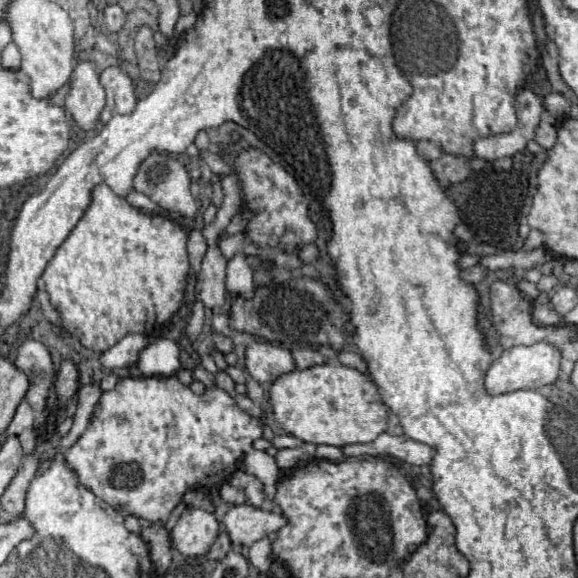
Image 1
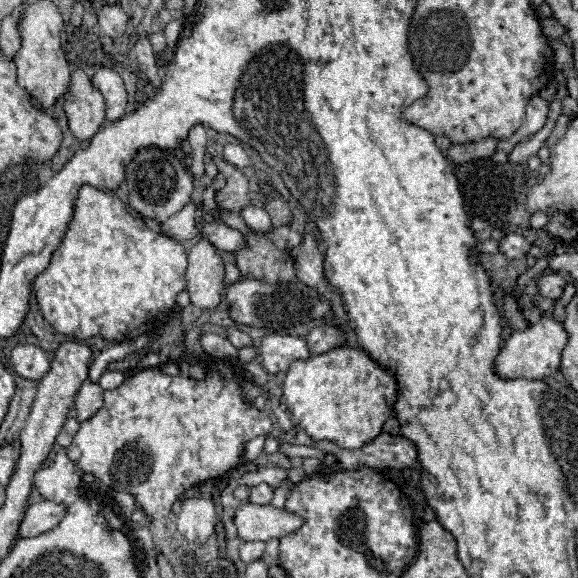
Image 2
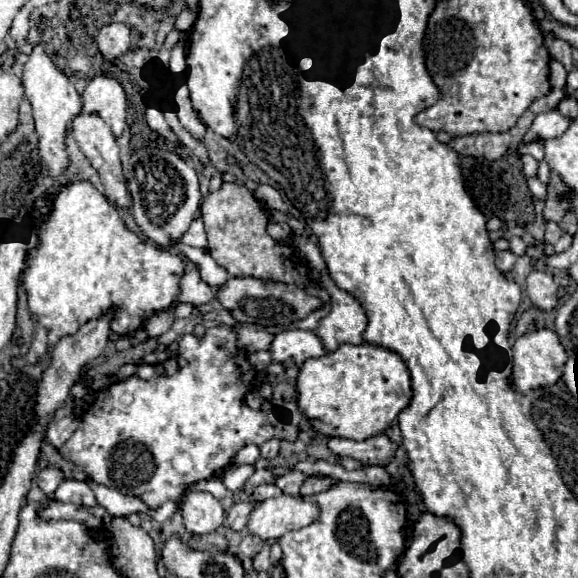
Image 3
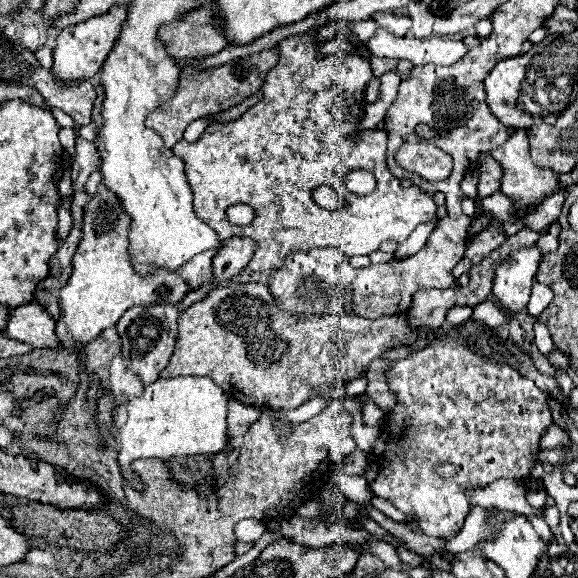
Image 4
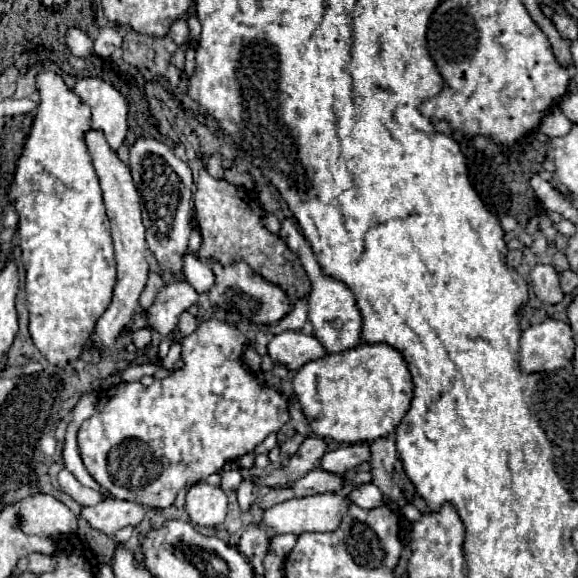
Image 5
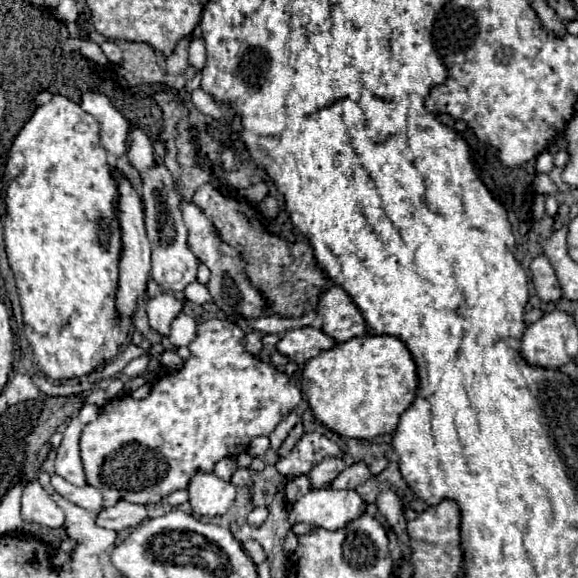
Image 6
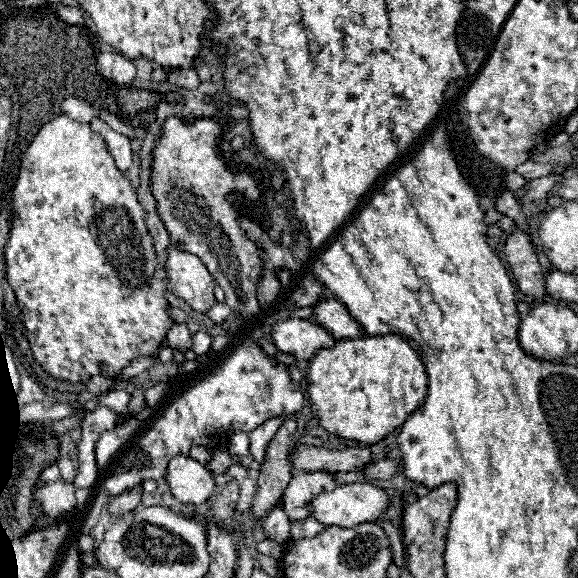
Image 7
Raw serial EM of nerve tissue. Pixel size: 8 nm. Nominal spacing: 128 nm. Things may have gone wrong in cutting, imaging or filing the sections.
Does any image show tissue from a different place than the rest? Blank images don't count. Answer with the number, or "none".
4

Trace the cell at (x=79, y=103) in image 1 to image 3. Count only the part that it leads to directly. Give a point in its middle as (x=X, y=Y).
(x=95, y=138)

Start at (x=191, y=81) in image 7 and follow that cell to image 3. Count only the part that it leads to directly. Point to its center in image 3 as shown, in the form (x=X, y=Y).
(x=185, y=20)

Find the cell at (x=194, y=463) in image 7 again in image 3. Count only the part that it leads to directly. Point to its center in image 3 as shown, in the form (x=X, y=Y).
(x=202, y=514)

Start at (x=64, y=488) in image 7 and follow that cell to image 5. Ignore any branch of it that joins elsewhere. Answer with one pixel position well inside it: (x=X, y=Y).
(x=41, y=514)

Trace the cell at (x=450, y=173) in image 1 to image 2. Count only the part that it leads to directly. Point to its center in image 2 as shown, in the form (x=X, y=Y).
(x=479, y=150)

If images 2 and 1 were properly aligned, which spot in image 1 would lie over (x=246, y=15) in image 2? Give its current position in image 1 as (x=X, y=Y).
(x=244, y=16)

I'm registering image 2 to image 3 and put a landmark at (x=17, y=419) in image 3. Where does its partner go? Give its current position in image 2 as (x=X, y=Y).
(x=24, y=418)

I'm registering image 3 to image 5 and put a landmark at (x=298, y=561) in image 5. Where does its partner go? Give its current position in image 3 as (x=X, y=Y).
(x=294, y=557)

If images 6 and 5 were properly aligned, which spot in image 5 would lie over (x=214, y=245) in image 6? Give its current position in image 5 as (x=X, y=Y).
(x=211, y=237)

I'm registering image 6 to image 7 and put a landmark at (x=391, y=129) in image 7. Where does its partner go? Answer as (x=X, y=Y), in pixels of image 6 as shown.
(x=378, y=127)

